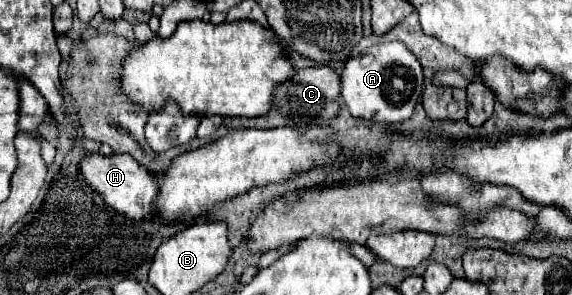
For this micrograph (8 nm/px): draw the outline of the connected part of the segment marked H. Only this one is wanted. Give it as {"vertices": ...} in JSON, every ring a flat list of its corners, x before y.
{"vertices":[[87,153,79,163,79,175,95,193,103,195,105,203,113,207,117,213,129,219,145,219,153,215,153,199,157,197,159,183,131,155,107,157,101,153]]}

